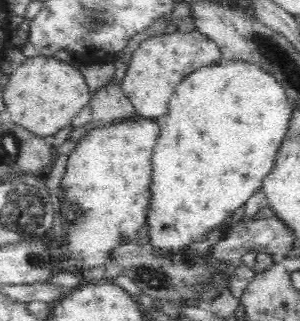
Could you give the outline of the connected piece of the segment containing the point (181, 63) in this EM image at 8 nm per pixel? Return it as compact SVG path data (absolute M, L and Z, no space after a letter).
M195 30L189 33L176 31L141 41L133 53L120 89L132 102L141 118L155 122L168 114L170 100L176 88L192 74L204 68L216 68L224 60L220 48Z

